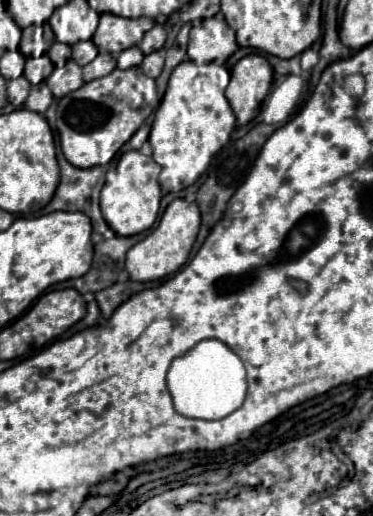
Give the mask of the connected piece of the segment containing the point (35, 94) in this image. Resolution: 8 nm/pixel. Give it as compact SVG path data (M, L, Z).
M40 83L40 85L32 87L24 107L30 109L30 111L36 111L36 113L46 113L50 103L52 103L52 93L50 93L50 89L44 83Z

